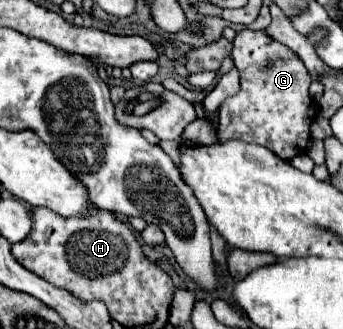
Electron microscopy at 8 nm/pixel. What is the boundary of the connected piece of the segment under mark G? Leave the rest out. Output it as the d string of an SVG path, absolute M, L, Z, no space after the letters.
M244 29L233 40L233 62L241 74L241 90L219 106L219 140L237 138L257 142L283 160L305 154L309 144L309 126L317 118L317 106L309 96L311 76L303 60L265 30Z

